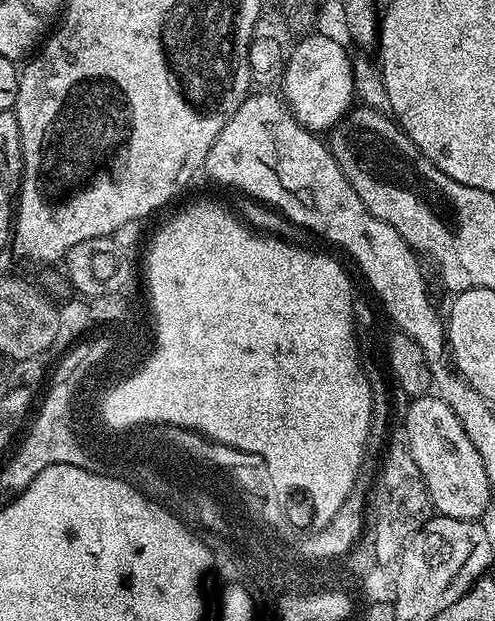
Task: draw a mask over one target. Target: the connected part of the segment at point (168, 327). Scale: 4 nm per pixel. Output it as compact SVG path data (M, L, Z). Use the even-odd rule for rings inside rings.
M200 202L182 211L177 218L170 219L153 236L148 246L148 298L152 301L152 314L156 317L152 362L137 378L129 380L128 386L121 387L113 395L105 405L105 413L116 424L125 426L144 422L144 419L167 419L170 424L200 426L200 431L216 435L217 440L236 442L236 446L241 448L257 450L258 456L264 457L266 464L272 466L273 480L280 482L280 486L300 486L300 490L308 490L308 494L312 494L312 502L316 502L316 519L328 522L328 518L336 514L336 506L347 500L355 487L366 457L373 411L368 371L365 364L360 363L360 346L356 343L358 329L353 314L354 295L347 272L328 254L315 254L292 242L255 234L230 211L212 202ZM199 298L216 298L216 302L196 302Z

